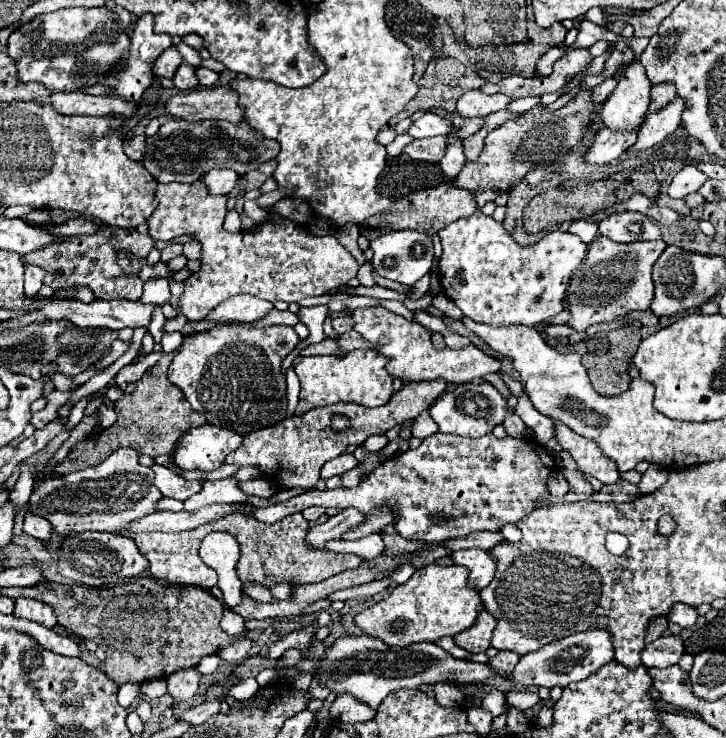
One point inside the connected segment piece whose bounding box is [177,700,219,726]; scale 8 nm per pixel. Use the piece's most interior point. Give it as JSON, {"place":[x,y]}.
{"place":[198,715]}

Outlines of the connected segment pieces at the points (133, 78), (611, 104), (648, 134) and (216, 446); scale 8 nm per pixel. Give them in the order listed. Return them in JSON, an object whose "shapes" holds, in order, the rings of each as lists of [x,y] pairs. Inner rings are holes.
{"shapes":[[[[145,14],[133,26],[133,34],[131,34],[129,42],[131,42],[131,46],[129,46],[127,60],[125,62],[117,60],[115,68],[111,68],[105,84],[107,84],[107,88],[111,88],[111,96],[119,96],[127,102],[139,104],[145,90],[153,84],[153,62],[157,60],[159,54],[163,54],[163,50],[167,50],[171,46],[171,36],[169,34],[155,34],[153,32],[153,16]]],[[[637,60],[615,72],[615,80],[615,90],[603,102],[601,120],[613,132],[635,130],[643,124],[649,110],[651,82],[647,80],[643,66],[639,66]]],[[[677,96],[675,100],[671,100],[671,104],[667,104],[667,108],[661,108],[659,112],[653,112],[653,114],[647,114],[647,120],[639,130],[639,140],[633,148],[629,148],[629,152],[653,148],[665,136],[675,132],[681,124],[683,110],[685,110],[685,100],[681,96]]],[[[205,424],[205,426],[199,426],[199,428],[191,428],[191,430],[183,432],[183,436],[179,436],[173,458],[175,458],[175,464],[181,470],[211,472],[211,470],[219,468],[221,464],[225,464],[227,454],[231,454],[235,448],[239,448],[241,442],[243,442],[243,434],[231,432],[231,430],[220,428],[213,424]]]]}

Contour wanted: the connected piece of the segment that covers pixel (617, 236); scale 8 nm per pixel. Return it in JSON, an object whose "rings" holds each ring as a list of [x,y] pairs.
{"rings":[[[619,212],[605,218],[599,224],[599,232],[613,242],[637,242],[637,240],[655,240],[661,238],[659,228],[651,218],[639,212]]]}

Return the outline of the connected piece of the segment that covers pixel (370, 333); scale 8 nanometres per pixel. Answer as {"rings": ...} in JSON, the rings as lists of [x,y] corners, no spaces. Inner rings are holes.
{"rings":[[[365,308],[365,310],[353,310],[351,318],[355,320],[355,330],[371,344],[377,346],[379,352],[383,352],[389,358],[387,372],[393,374],[395,380],[411,380],[411,382],[421,382],[421,380],[435,380],[435,378],[445,378],[447,382],[455,384],[467,384],[473,378],[481,378],[489,372],[499,372],[501,362],[485,352],[481,352],[477,346],[469,344],[467,348],[461,350],[435,350],[431,344],[431,332],[417,324],[409,322],[385,308]]]}

